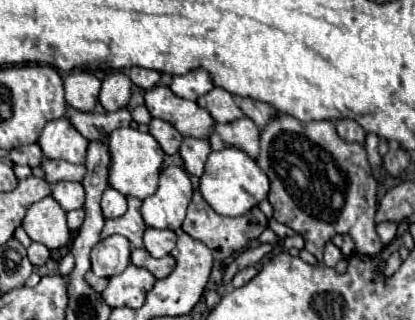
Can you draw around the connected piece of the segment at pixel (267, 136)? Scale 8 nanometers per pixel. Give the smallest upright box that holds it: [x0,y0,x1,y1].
[256,114,384,263]

